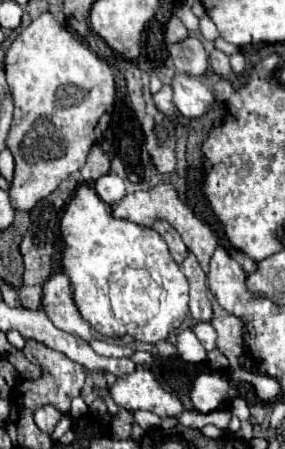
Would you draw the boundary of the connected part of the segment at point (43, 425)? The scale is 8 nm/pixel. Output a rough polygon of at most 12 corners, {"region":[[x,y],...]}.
{"region":[[40,408],[34,414],[42,432],[52,432],[62,414],[56,408]]}

